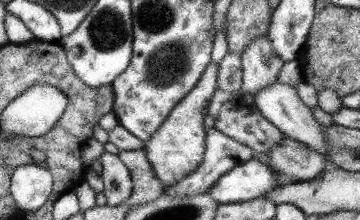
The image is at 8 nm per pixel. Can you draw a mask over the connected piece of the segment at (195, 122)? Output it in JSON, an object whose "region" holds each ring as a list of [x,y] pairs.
{"region":[[[208,63],[194,88],[179,100],[160,127],[143,144],[149,166],[154,171],[154,177],[158,178],[164,187],[173,185],[188,176],[203,160],[205,150],[203,119],[207,115],[209,100],[217,90],[216,72],[218,72],[218,65]]]}

